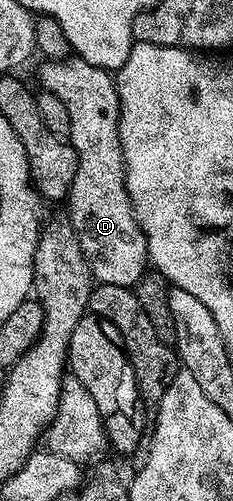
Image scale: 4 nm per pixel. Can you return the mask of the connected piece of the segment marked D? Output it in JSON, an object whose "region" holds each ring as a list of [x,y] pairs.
{"region":[[[79,58],[44,60],[41,65],[43,91],[62,98],[66,110],[70,110],[68,140],[78,154],[78,170],[66,201],[67,219],[72,221],[78,234],[93,281],[132,288],[145,275],[150,261],[148,243],[136,220],[136,210],[128,197],[124,177],[124,155],[120,149],[120,99],[113,73],[107,68],[90,66],[90,62]]]}

